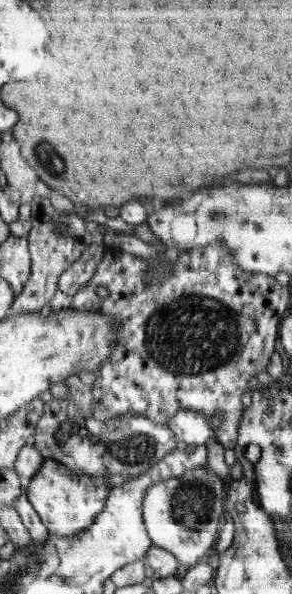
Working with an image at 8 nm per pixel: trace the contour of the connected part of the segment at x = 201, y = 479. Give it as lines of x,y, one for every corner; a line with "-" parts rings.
207,464
188,470
182,477
156,481
147,492
143,513
153,546
172,553
184,569
203,562
208,549
218,541
224,503
226,479
220,479

